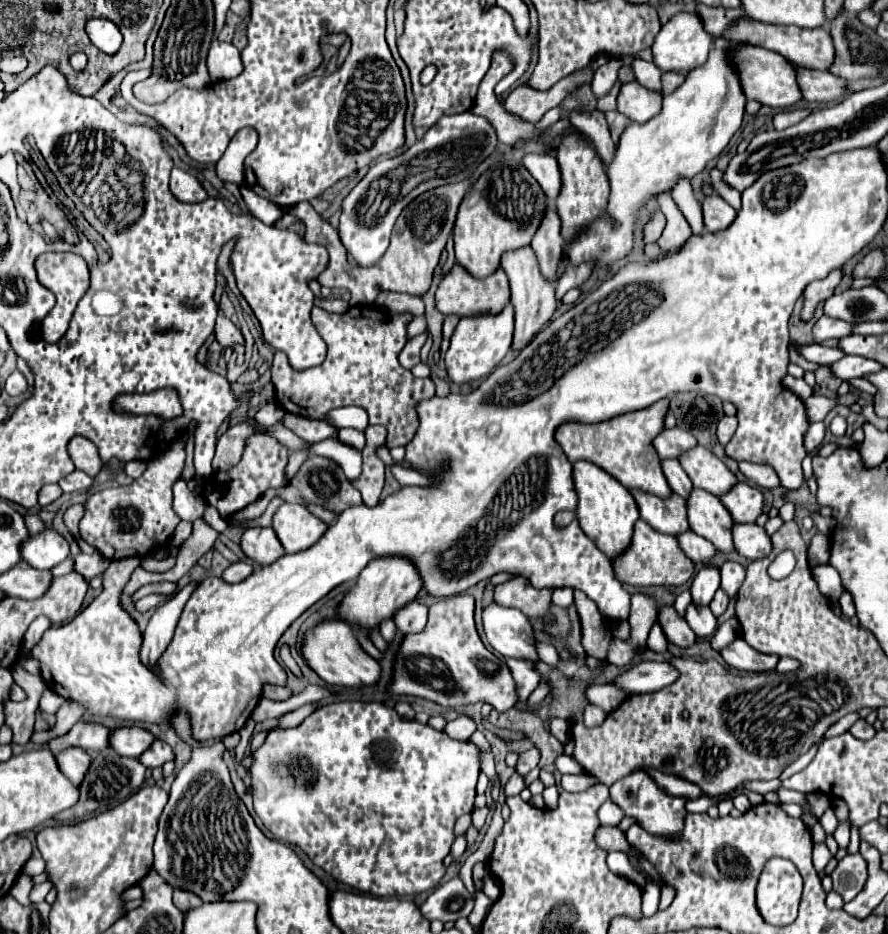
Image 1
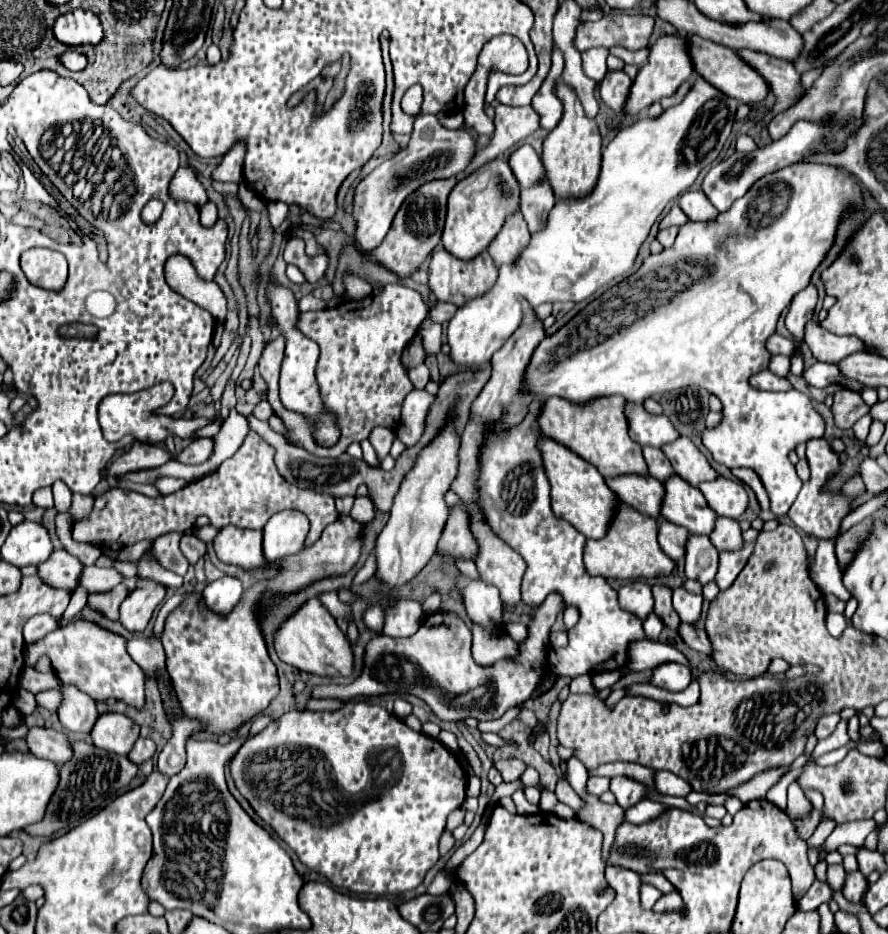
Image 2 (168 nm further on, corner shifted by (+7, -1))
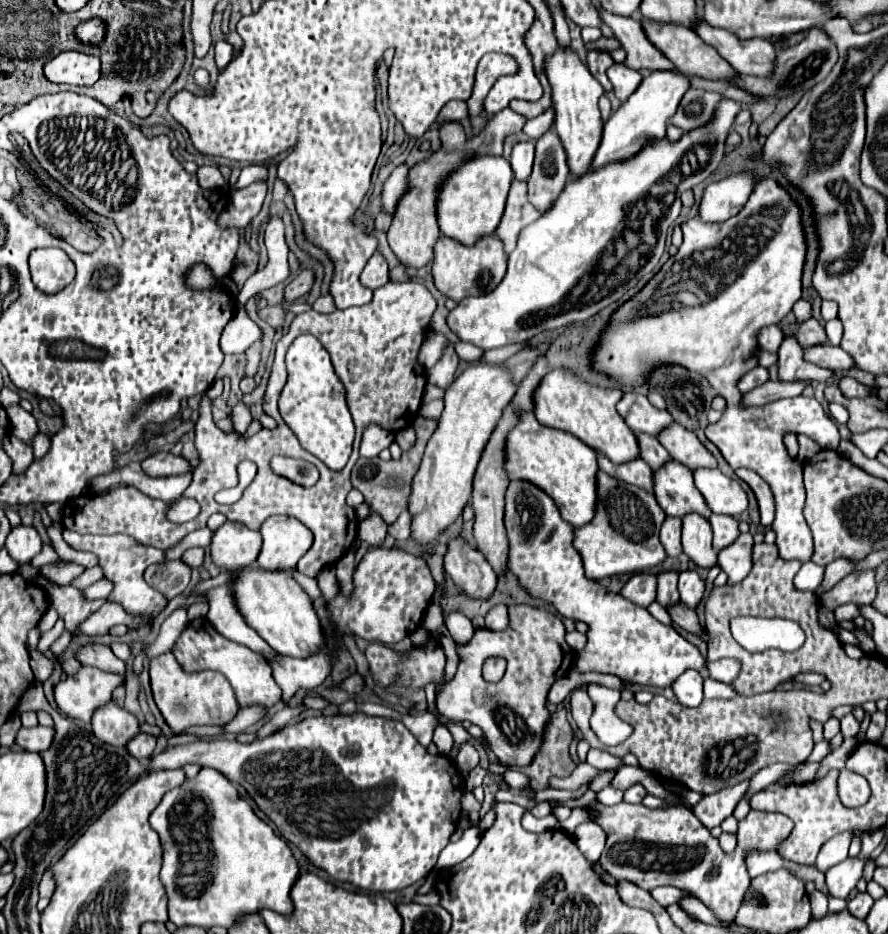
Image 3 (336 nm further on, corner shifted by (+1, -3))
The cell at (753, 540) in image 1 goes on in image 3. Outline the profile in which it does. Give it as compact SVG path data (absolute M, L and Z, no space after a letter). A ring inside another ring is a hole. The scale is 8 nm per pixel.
M710 516L710 526L714 532L714 548L722 550L736 542L740 536L738 520L732 516Z

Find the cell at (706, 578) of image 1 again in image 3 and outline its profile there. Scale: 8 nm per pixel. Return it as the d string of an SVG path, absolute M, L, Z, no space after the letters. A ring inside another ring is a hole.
M690 514L682 518L682 548L684 554L698 568L710 570L718 566L718 552L712 548L710 524L698 514Z

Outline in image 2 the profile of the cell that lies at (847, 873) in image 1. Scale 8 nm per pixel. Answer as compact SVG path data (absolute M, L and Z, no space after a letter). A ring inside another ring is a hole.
M850 872L850 874L846 874L846 884L844 884L844 890L842 890L844 898L846 898L848 902L856 904L856 902L862 900L864 892L866 892L866 878L864 878L860 872Z

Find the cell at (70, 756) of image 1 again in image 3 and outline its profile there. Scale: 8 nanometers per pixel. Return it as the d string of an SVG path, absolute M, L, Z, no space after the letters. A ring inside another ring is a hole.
M34 726L34 728L20 728L16 736L16 744L28 752L44 752L52 746L54 728L48 726Z

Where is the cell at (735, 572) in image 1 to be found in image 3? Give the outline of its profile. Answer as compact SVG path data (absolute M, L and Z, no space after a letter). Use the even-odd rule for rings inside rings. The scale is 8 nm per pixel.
M740 534L738 540L730 546L718 552L720 568L728 574L728 584L740 584L752 568L752 534Z

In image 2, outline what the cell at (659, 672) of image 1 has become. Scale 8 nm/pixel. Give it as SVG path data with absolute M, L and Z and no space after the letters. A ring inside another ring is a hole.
M664 664L658 666L652 674L652 684L670 692L682 692L692 682L690 668L682 664Z

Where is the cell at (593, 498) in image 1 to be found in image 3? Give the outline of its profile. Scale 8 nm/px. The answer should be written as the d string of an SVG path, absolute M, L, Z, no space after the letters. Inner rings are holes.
M526 412L522 414L518 426L506 438L506 450L506 470L510 480L522 478L530 480L532 484L538 484L538 488L542 490L546 488L546 494L556 502L562 518L572 526L582 528L592 522L598 502L598 462L596 452L590 446L586 446L572 434L538 424L534 414Z

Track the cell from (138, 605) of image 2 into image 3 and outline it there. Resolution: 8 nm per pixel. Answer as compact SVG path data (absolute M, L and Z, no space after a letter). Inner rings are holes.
M64 530L64 540L74 548L74 550L84 550L84 552L92 552L98 556L100 566L104 570L104 576L110 580L116 580L116 586L110 594L112 602L118 602L128 614L132 616L148 616L148 618L156 618L168 604L166 596L160 594L158 590L154 590L152 586L148 586L142 578L142 572L146 566L150 564L160 564L167 560L162 550L146 546L136 542L134 538L126 536L126 534L114 534L114 536L82 536L82 534L70 534L70 530Z

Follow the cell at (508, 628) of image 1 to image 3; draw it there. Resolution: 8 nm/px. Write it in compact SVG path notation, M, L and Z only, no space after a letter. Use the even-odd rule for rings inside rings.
M452 538L444 568L454 584L472 600L488 600L498 586L498 576L484 556L460 538Z

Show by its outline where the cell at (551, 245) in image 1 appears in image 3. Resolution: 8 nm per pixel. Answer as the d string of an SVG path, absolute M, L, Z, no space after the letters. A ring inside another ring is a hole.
M550 128L536 142L536 160L532 176L528 178L528 200L532 206L544 214L560 196L568 182L570 170L566 166L566 154L558 140L554 128Z

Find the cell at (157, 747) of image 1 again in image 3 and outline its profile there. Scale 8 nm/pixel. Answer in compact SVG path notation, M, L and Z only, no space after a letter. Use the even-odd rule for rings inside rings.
M140 732L138 736L134 736L132 744L128 744L126 748L128 748L130 756L134 756L136 760L146 762L146 760L154 754L154 748L156 748L156 738L154 738L152 734L144 734L144 732Z

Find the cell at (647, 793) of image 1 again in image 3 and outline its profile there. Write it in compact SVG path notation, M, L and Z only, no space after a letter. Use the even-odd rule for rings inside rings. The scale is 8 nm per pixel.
M634 784L628 790L624 790L624 802L628 804L640 804L644 796L646 796L646 788L642 784Z

